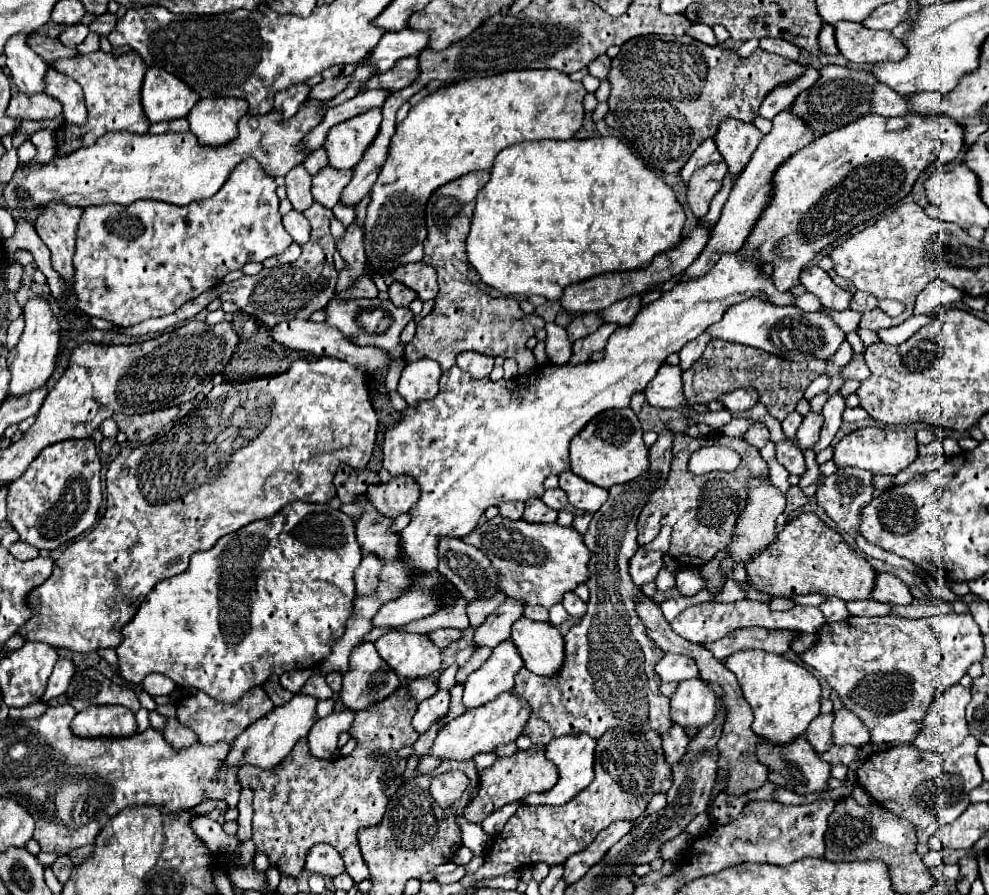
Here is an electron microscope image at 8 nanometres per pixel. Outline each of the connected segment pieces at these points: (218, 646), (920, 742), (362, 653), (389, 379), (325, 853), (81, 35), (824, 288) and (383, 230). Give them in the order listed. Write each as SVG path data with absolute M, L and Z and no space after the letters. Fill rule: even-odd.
M292 502L292 504L284 506L284 510L280 510L270 520L256 520L256 522L240 528L238 532L222 536L216 542L216 546L210 548L208 552L192 554L192 560L190 560L190 566L186 572L172 576L172 578L166 578L166 580L160 580L154 586L154 590L148 594L148 600L144 600L140 604L132 622L128 622L128 626L124 626L122 642L116 648L118 662L122 668L122 678L126 678L128 682L134 682L134 684L142 684L142 680L148 674L162 672L168 678L172 678L178 686L194 686L194 688L210 694L210 698L214 702L232 704L232 702L238 702L250 688L262 686L270 674L280 676L280 674L292 672L292 670L312 670L332 652L332 646L336 644L336 640L342 638L342 634L346 630L346 620L348 620L348 616L352 616L354 598L356 598L354 572L360 566L360 562L362 562L362 552L360 552L360 546L356 542L354 520L340 510L330 508L328 504ZM228 628L234 632L234 638L226 638Z
M960 684L936 694L914 744L920 750L950 752L968 734L964 708L970 702L970 692Z
M362 644L362 646L354 648L354 652L350 656L350 670L344 674L344 682L342 682L342 690L340 690L340 700L342 700L344 708L350 708L352 712L366 710L368 706L374 706L388 694L394 694L398 688L400 688L398 674L378 656L374 644Z
M398 362L398 364L392 364L392 366L390 366L390 370L388 370L388 374L386 374L386 380L384 380L388 392L394 392L394 390L398 388L398 380L400 380L402 368L404 368L404 362Z
M316 844L308 850L306 870L312 874L334 878L344 872L344 862L336 848L332 848L330 844Z
M78 22L78 24L66 26L66 30L64 30L58 38L60 38L60 42L62 42L64 46L76 46L76 44L80 44L80 42L88 36L88 32L90 32L90 28L88 28L86 24Z
M820 266L804 268L800 274L800 282L802 282L802 286L806 286L808 292L816 294L820 298L820 302L828 308L846 310L848 302L852 300L852 292L838 288Z
M510 70L488 78L452 82L412 106L406 120L396 126L388 158L370 192L372 200L368 204L368 216L364 224L368 268L384 274L400 264L422 260L422 242L426 238L426 228L420 220L424 220L424 204L428 202L428 196L436 190L436 186L442 186L474 170L490 170L494 156L512 144L544 138L572 138L584 120L584 96L586 90L582 82L570 80L570 76L562 74L560 70Z

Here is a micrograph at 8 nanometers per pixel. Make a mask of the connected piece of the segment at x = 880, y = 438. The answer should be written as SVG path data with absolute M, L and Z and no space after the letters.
M858 428L844 436L834 446L834 462L836 466L856 466L870 470L872 474L898 474L908 464L912 464L918 456L916 452L916 434L914 430L882 430L882 428Z

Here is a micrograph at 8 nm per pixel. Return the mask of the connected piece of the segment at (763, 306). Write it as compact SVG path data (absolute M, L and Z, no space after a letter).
M748 298L730 306L722 320L712 324L706 334L716 340L736 342L744 346L754 346L770 354L780 354L786 360L808 360L808 358L830 358L836 354L846 334L830 320L830 316L820 312L804 312L796 306L776 306L762 302L758 298Z

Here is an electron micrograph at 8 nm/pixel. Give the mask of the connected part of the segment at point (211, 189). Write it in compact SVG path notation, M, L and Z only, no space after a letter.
M320 102L302 104L298 118L292 116L290 120L280 120L280 112L268 112L266 116L246 114L238 122L238 138L216 148L200 146L192 132L166 132L160 136L108 132L92 146L78 148L66 156L56 154L46 164L18 166L4 188L4 200L10 212L34 212L48 202L64 202L78 208L104 204L128 206L142 198L186 206L214 196L228 180L232 168L246 158L256 158L272 176L286 176L288 170L304 162L306 156L298 144L320 118Z

